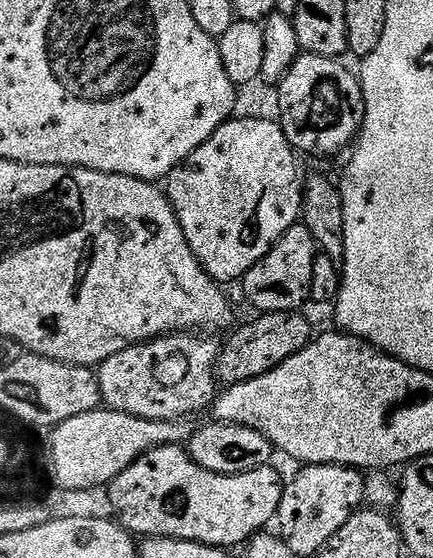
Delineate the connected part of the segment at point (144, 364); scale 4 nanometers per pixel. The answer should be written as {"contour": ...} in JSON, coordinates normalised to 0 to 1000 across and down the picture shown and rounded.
{"contour":[[[416,593],[242,643],[224,661],[236,724],[346,754],[418,754],[448,749],[448,740],[480,738],[501,710],[497,652],[510,618],[478,604]]]}

